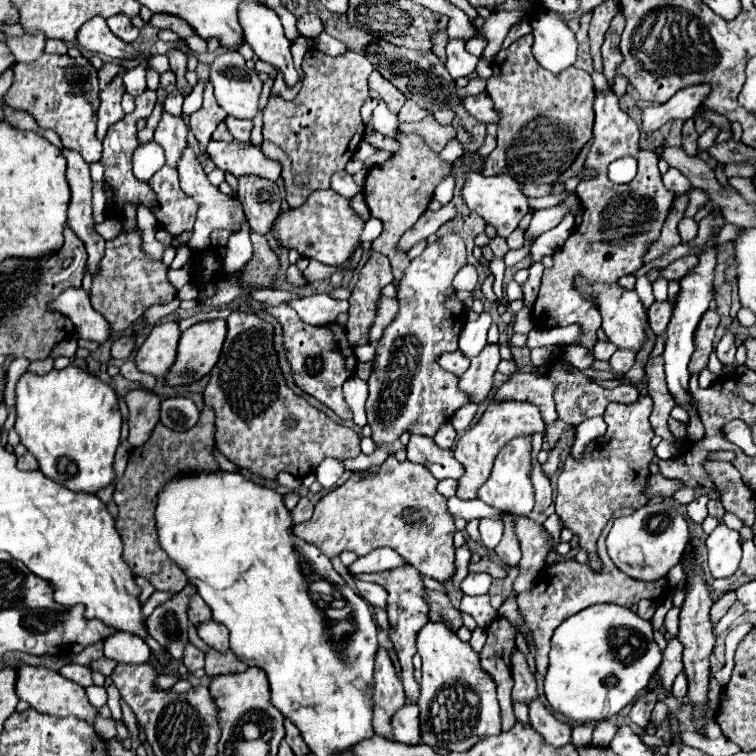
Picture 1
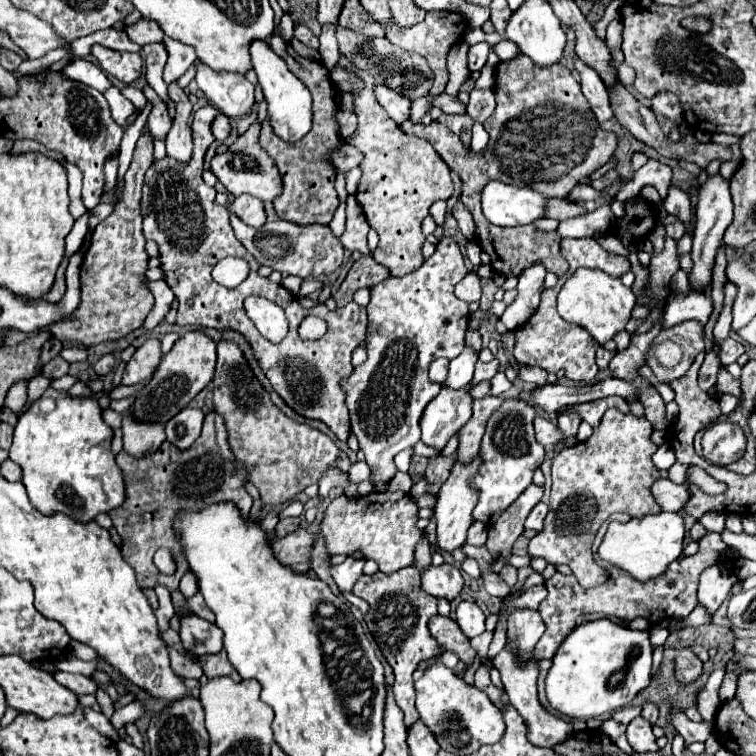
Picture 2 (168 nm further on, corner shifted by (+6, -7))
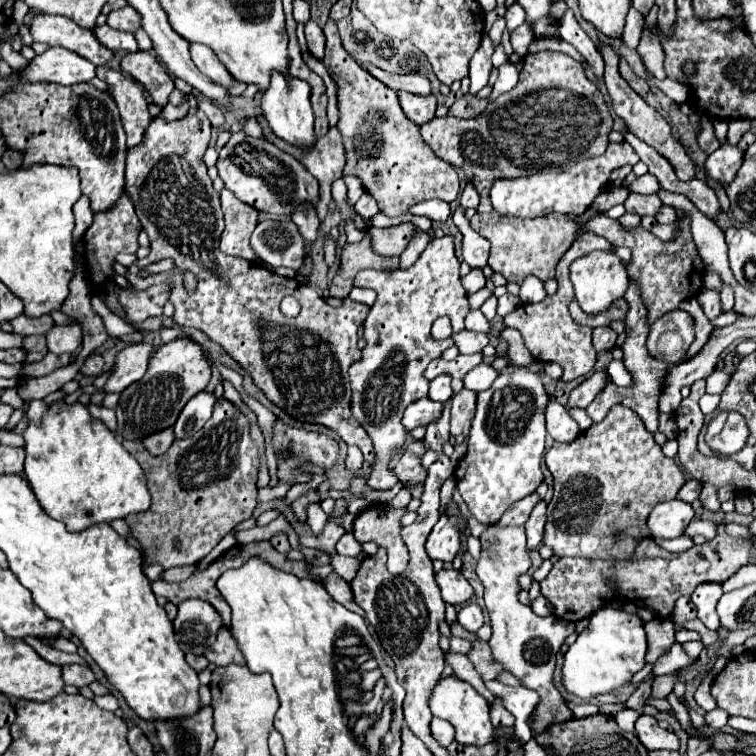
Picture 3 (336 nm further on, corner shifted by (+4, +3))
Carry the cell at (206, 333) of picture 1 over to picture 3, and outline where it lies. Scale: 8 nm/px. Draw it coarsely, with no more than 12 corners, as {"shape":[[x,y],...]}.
{"shape":[[198,342],[158,346],[148,372],[120,394],[118,438],[174,426],[206,388]]}

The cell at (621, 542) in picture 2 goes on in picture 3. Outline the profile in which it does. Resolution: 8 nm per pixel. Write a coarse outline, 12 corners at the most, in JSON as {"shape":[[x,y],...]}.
{"shape":[[682,500],[660,502],[650,512],[654,538],[678,538],[694,510]]}

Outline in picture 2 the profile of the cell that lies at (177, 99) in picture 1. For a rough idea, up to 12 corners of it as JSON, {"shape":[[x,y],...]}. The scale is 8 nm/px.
{"shape":[[146,44],[146,80],[168,102],[164,44]]}

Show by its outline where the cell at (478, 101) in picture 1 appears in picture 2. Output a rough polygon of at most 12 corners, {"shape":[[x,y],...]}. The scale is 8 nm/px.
{"shape":[[440,94],[434,106],[446,114],[464,114],[466,104],[456,96]]}

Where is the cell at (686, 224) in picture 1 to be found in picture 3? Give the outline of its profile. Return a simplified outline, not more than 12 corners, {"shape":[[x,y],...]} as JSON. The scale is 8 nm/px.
{"shape":[[662,206],[654,218],[658,224],[674,224],[676,210]]}

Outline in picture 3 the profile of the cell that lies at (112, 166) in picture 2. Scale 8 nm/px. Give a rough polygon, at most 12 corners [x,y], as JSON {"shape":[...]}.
{"shape":[[98,66],[120,110],[128,146],[152,120],[142,86],[110,66]]}

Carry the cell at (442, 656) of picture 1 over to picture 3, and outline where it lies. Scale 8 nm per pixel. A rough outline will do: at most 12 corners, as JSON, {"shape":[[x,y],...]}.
{"shape":[[454,676],[438,680],[430,708],[458,744],[492,742],[490,706]]}

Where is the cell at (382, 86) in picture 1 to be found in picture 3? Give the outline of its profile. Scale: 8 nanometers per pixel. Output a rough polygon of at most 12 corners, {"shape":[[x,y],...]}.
{"shape":[[398,92],[404,114],[418,126],[436,112],[436,96]]}

